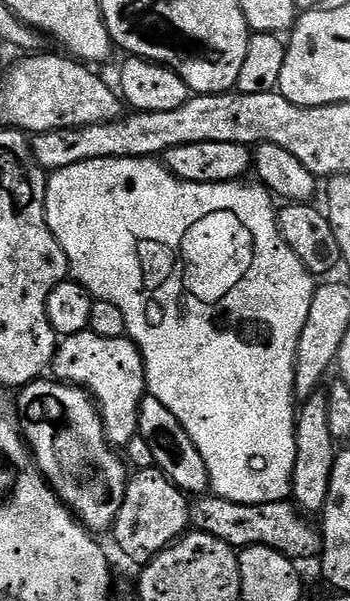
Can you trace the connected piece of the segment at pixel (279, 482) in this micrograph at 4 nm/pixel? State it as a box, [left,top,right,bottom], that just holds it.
[44,157,316,505]

